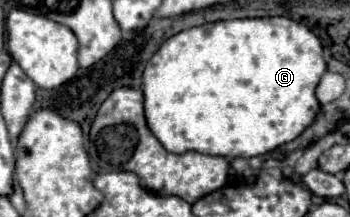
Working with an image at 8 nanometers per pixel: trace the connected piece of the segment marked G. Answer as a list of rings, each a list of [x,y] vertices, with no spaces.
[[[273,16],[203,24],[163,42],[147,62],[143,72],[145,118],[157,140],[173,154],[195,150],[225,158],[259,156],[295,140],[315,120],[321,108],[315,88],[325,70],[319,38],[305,24],[291,18]]]

